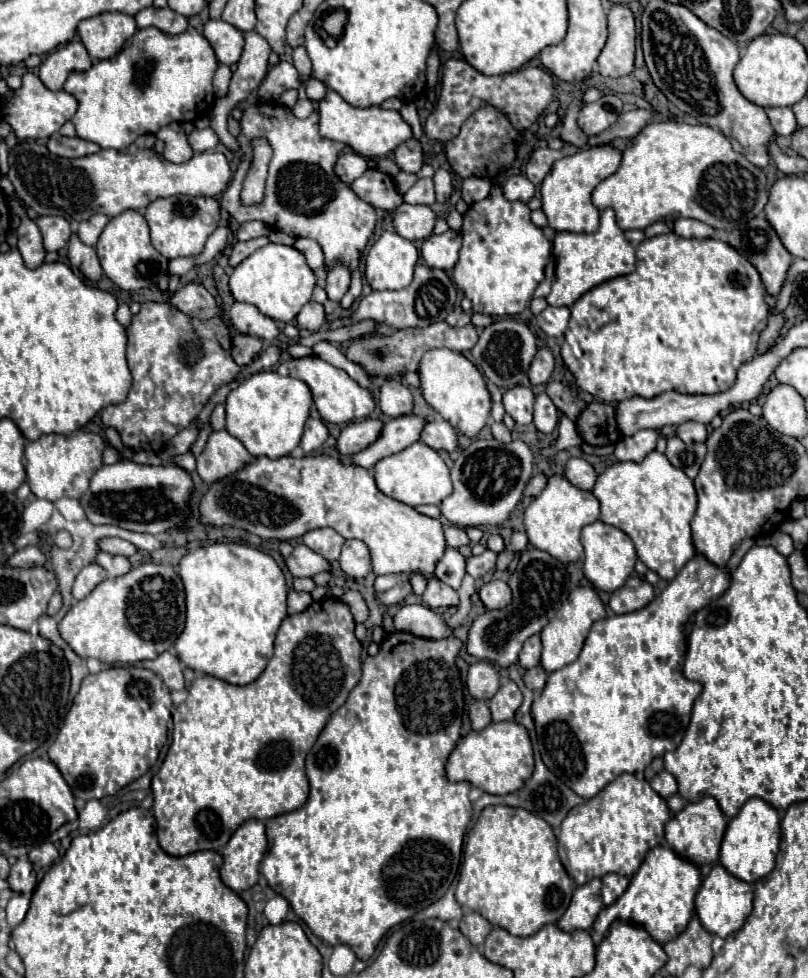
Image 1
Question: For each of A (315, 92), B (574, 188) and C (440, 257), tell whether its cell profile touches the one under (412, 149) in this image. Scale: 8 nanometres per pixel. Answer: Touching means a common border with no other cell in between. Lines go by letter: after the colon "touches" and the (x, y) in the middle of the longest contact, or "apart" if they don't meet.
A: apart
B: apart
C: apart

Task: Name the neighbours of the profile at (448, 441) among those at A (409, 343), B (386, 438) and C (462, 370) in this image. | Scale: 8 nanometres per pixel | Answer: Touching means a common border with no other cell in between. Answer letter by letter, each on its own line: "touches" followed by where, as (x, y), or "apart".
A: apart
B: touches (422, 429)
C: touches (448, 422)

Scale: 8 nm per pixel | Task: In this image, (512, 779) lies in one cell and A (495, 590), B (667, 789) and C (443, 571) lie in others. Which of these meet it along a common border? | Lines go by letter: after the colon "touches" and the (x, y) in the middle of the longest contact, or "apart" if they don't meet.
A: apart
B: apart
C: apart

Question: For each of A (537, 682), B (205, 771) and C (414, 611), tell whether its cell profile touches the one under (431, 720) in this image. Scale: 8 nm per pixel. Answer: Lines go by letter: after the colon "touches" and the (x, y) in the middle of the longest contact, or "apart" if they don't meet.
A: apart
B: touches (312, 747)
C: touches (422, 637)

